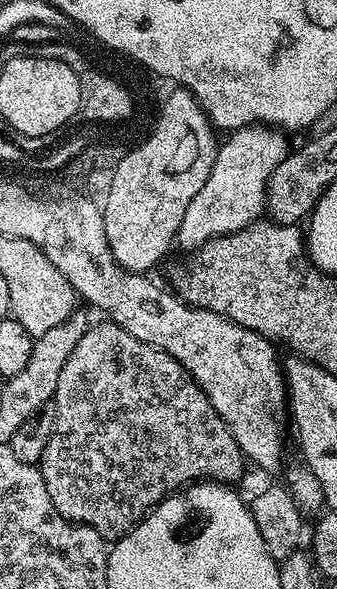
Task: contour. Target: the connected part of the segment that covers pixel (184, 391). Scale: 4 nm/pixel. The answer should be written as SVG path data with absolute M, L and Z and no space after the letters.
M110 322L103 324L92 323L87 333L73 346L73 354L69 354L69 362L65 362L61 370L61 379L57 381L55 391L55 429L49 438L49 446L45 446L45 454L41 461L41 471L45 478L45 486L49 490L49 498L53 498L53 506L70 520L72 524L84 524L103 535L103 539L114 542L121 536L126 536L136 523L143 519L155 505L167 499L168 495L184 486L195 482L218 482L228 486L238 485L243 476L245 457L243 451L237 446L233 434L227 429L227 423L219 416L219 412L211 405L211 399L199 389L195 379L181 367L172 356L159 348L149 346L133 334L129 334L121 326Z

